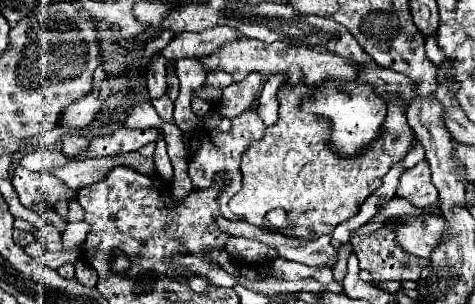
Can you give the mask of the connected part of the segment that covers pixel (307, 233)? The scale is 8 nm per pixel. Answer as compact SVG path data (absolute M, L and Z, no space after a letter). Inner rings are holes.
M285 81L277 93L279 119L265 129L261 139L245 149L241 161L243 189L229 201L229 209L257 227L311 241L319 235L333 233L339 223L359 211L363 201L381 185L381 179L391 165L407 155L413 143L413 131L405 117L405 99L397 93L381 93L381 99L387 105L387 119L381 137L377 137L361 157L337 157L337 153L329 149L329 129L325 121L301 109L301 97L305 97L305 93L309 93L309 87L303 81L297 85ZM271 207L283 207L287 211L289 225L285 229L275 229L265 221L265 213L271 211Z

